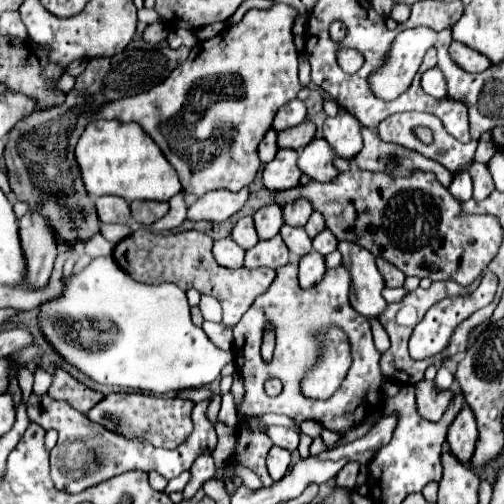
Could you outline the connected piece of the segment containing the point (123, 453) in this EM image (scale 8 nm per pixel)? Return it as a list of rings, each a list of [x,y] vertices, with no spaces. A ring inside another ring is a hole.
[[[48,395],[42,397],[30,397],[28,401],[28,417],[30,421],[38,423],[44,429],[56,429],[58,431],[58,445],[50,451],[50,469],[52,469],[52,481],[54,485],[64,493],[80,493],[88,487],[94,487],[106,479],[112,479],[126,471],[158,471],[166,479],[178,477],[182,471],[190,471],[192,463],[200,455],[210,455],[216,447],[218,435],[214,431],[214,425],[206,417],[206,409],[210,405],[210,399],[204,399],[194,405],[192,421],[194,431],[188,441],[180,444],[176,449],[167,450],[152,447],[148,441],[140,437],[124,437],[118,433],[112,433],[104,429],[98,423],[88,421],[88,417],[76,409],[72,409],[66,401],[54,401]]]

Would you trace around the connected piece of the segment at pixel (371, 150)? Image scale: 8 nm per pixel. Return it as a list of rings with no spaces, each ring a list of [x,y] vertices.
[[[362,129],[362,137],[364,147],[354,159],[358,169],[386,173],[390,177],[410,177],[414,171],[430,171],[444,187],[448,187],[454,179],[452,173],[444,169],[444,165],[438,165],[438,161],[432,161],[402,145],[386,143],[370,129]]]

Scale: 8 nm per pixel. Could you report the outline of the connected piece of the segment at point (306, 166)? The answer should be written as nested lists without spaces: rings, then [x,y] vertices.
[[[318,137],[310,145],[300,149],[298,167],[308,177],[312,177],[316,181],[322,181],[322,183],[328,183],[328,181],[334,181],[340,173],[334,167],[332,159],[334,159],[334,149],[328,145],[328,141],[324,141],[324,137]]]

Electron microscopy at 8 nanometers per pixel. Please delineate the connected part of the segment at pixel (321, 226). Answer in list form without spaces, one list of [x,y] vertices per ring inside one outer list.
[[[314,211],[314,213],[312,213],[312,217],[308,219],[308,223],[304,225],[304,229],[306,229],[306,233],[308,233],[310,237],[316,237],[320,231],[324,231],[324,229],[326,229],[324,215],[322,215],[322,213],[318,213],[318,211]]]

